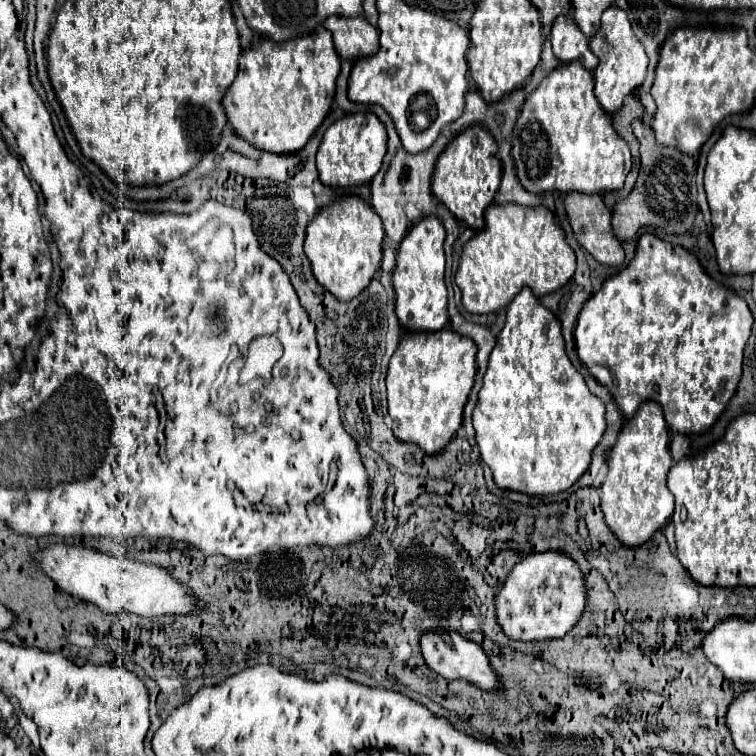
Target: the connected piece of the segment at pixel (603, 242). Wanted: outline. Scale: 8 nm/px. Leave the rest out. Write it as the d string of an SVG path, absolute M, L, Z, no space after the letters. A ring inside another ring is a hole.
M569 192L565 196L565 210L569 224L573 228L575 240L589 252L593 258L607 266L619 266L623 262L623 246L617 240L617 236L611 230L611 212L603 204L599 194L581 194L581 192Z

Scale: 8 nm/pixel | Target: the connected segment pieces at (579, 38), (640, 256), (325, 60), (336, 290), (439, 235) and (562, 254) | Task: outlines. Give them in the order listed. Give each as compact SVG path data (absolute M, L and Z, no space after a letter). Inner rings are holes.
M559 16L553 22L551 44L553 44L553 54L561 62L579 60L589 70L597 66L597 56L593 56L589 48L589 38L579 30L579 26L571 16Z
M643 234L629 266L607 278L601 290L585 302L575 326L575 344L581 362L589 368L599 384L609 388L611 396L617 400L617 406L627 418L635 416L639 404L649 392L647 398L661 404L669 428L673 432L691 434L703 428L707 430L735 394L751 326L753 316L747 302L735 290L725 288L707 276L693 254L653 234Z
M323 26L287 42L261 40L241 54L239 74L223 96L223 110L233 130L255 148L275 154L297 152L327 116L339 70L333 36Z
M343 196L343 198L335 200L333 204L321 208L315 214L315 218L309 222L307 238L305 238L305 254L311 260L311 268L313 268L317 282L325 290L329 290L335 298L351 300L367 288L373 274L379 270L379 264L383 258L381 242L383 242L383 224L381 224L381 218L377 216L377 212L371 206L367 206L359 196Z
M425 216L419 220L401 240L395 266L395 312L399 322L407 330L437 332L447 324L447 290L445 290L445 226L437 216Z
M493 204L485 212L485 226L463 246L461 264L455 274L455 282L463 292L463 306L473 314L489 314L505 308L523 286L529 286L539 298L569 282L575 272L575 252L565 242L563 230L557 226L553 212L545 206L521 206L521 204Z

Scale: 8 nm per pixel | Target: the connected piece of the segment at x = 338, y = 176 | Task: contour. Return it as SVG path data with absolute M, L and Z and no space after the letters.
M371 112L345 114L331 124L317 150L317 170L323 184L329 186L357 186L371 182L379 172L387 150L387 132L383 122Z

